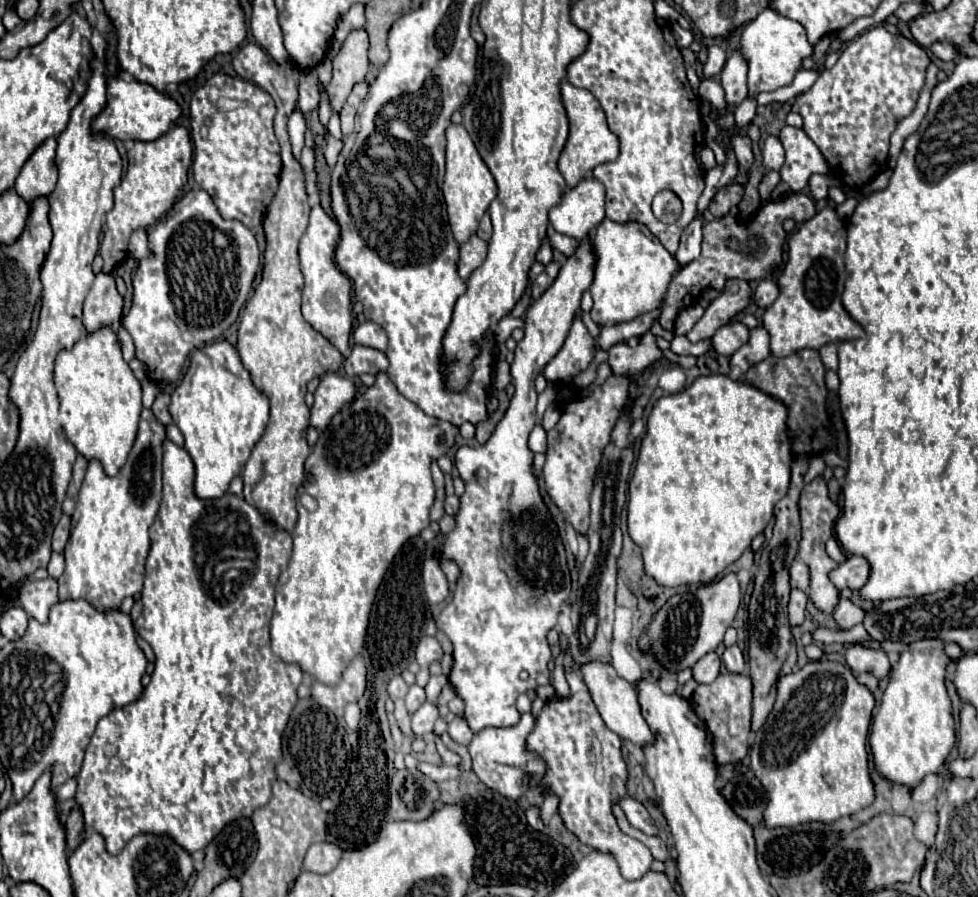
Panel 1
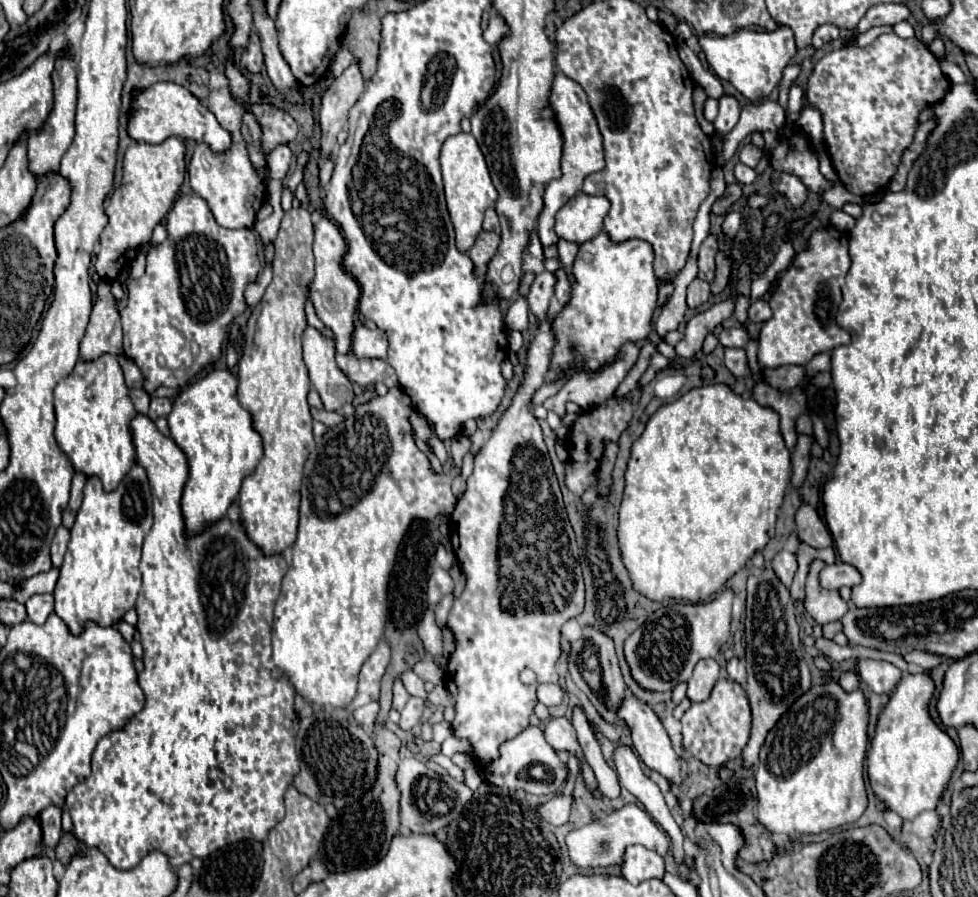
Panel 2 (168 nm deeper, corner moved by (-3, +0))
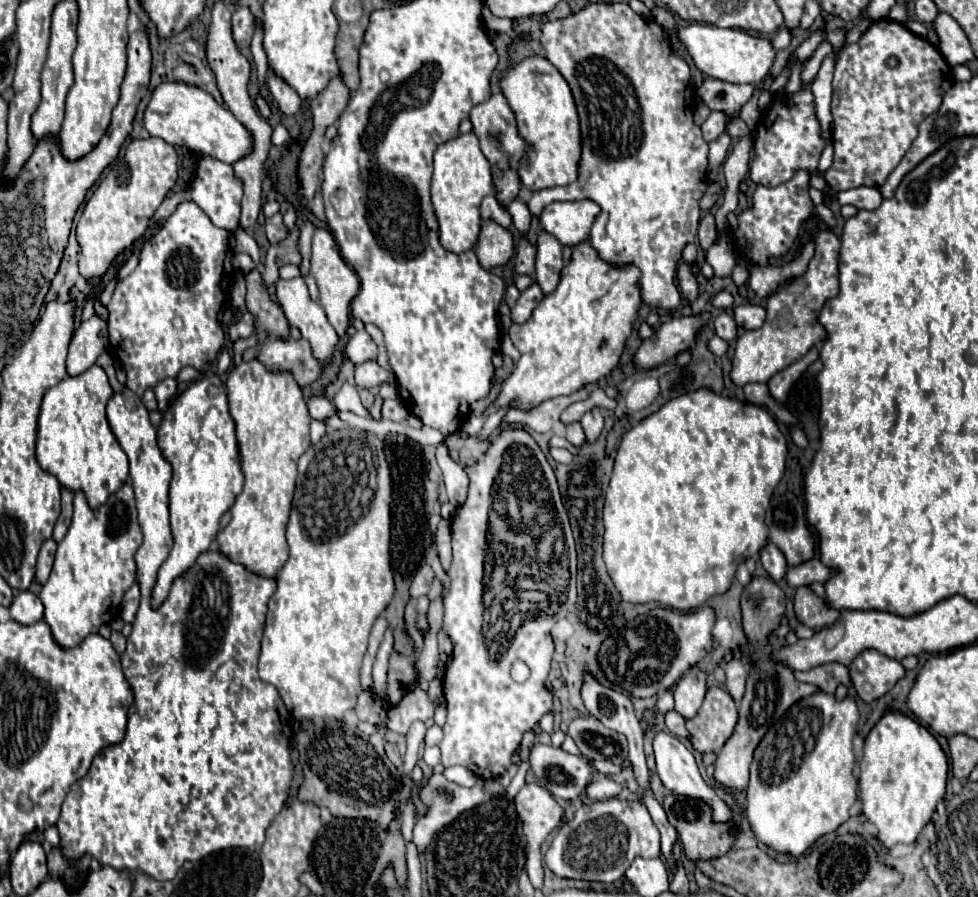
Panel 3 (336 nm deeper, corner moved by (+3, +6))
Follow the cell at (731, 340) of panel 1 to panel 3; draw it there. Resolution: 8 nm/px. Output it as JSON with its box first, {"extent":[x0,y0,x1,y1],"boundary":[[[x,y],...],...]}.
{"extent":[715,314,737,342],"boundary":[[[719,314],[715,318],[715,332],[725,342],[733,342],[737,338],[737,324],[729,314]]]}

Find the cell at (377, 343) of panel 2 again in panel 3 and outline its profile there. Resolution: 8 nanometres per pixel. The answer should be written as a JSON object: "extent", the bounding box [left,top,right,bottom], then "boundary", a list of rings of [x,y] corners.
{"extent":[345,330,379,364],"boundary":[[[357,330],[349,338],[345,350],[347,350],[347,356],[353,364],[361,364],[361,362],[367,362],[367,360],[377,360],[377,354],[379,354],[377,344],[373,342],[373,338],[365,330]]]}

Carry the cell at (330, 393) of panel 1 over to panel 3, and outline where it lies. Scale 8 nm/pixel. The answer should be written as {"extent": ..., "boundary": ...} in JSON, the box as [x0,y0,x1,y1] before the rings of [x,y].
{"extent":[277,278,339,368],"boundary":[[[303,278],[279,280],[279,282],[277,282],[277,300],[279,300],[279,304],[281,304],[281,308],[283,308],[283,312],[285,312],[287,320],[289,320],[289,326],[293,326],[293,328],[297,328],[297,330],[301,332],[301,336],[311,344],[313,356],[319,360],[319,364],[321,364],[323,368],[327,368],[327,366],[331,364],[333,350],[335,350],[335,346],[337,346],[339,336],[337,336],[337,332],[335,332],[335,328],[327,322],[323,308],[309,298],[305,280],[303,280]]]}

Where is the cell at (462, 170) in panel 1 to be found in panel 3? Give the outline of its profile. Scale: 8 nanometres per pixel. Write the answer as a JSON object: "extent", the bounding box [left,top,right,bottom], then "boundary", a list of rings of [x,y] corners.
{"extent":[431,132,493,252],"boundary":[[[473,132],[459,134],[435,150],[435,170],[431,182],[431,200],[439,220],[441,244],[449,252],[467,252],[475,246],[481,226],[479,204],[485,196],[493,194],[491,170],[487,158],[479,150],[479,141]]]}

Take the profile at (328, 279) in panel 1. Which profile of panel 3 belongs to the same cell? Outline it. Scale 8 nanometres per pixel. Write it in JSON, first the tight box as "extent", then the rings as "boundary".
{"extent":[311,228,359,336],"boundary":[[[315,228],[313,232],[313,254],[311,254],[311,276],[317,280],[319,286],[319,306],[325,310],[327,320],[337,330],[339,336],[345,334],[349,326],[349,308],[351,300],[355,298],[359,290],[359,278],[355,272],[345,264],[345,260],[339,254],[339,246],[333,238],[333,234],[327,228]]]}

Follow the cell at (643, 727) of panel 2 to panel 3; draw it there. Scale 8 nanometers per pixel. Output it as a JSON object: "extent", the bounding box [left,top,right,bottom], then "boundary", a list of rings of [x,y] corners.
{"extent":[653,732,733,822],"boundary":[[[657,732],[655,738],[653,738],[653,750],[655,750],[657,774],[659,774],[659,778],[661,778],[661,782],[665,784],[667,790],[671,790],[673,794],[683,794],[683,796],[691,796],[691,798],[705,800],[705,802],[713,808],[713,820],[715,820],[715,822],[725,822],[725,820],[729,820],[729,818],[733,816],[733,814],[731,814],[731,808],[713,792],[711,786],[705,784],[705,780],[703,780],[701,774],[699,774],[699,768],[697,768],[697,764],[695,764],[693,754],[689,752],[687,746],[683,746],[681,740],[677,740],[677,738],[671,736],[671,734]]]}

